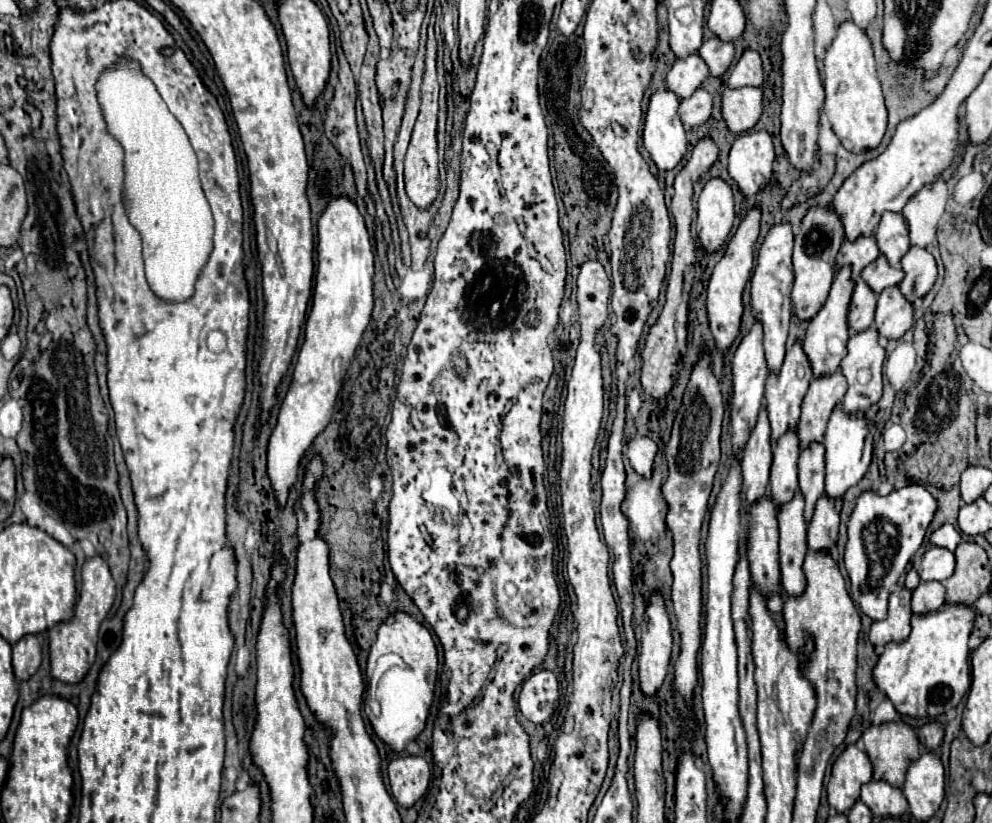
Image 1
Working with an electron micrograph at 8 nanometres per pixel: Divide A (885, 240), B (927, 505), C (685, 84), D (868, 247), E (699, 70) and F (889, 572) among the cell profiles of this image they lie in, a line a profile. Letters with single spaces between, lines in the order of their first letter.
A
B F
C E
D

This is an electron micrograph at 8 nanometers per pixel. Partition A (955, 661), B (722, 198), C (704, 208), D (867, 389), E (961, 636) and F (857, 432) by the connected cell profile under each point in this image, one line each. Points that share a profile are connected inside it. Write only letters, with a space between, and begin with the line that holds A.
A E
B C
D
F

